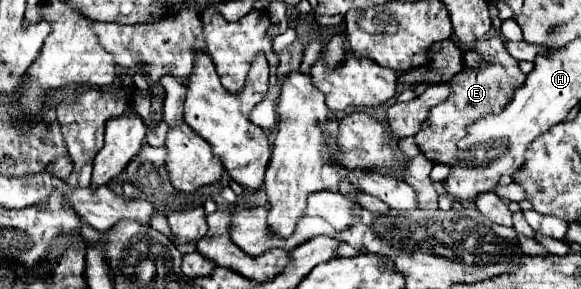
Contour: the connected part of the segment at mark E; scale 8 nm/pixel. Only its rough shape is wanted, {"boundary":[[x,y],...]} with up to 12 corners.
{"boundary":[[500,37],[474,49],[490,65],[458,73],[454,97],[414,135],[432,163],[456,165],[466,127],[498,113],[526,75]]}

